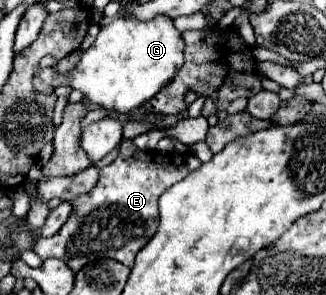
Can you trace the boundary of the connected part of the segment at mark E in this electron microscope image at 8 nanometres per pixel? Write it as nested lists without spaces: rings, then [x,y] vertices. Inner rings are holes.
[[[122,141],[118,157],[108,167],[100,169],[94,189],[74,199],[74,211],[66,225],[56,235],[38,239],[34,251],[40,259],[62,259],[74,273],[78,273],[86,263],[98,259],[114,259],[132,267],[136,253],[158,229],[160,195],[200,165],[202,163],[192,153],[140,151],[132,141]]]

